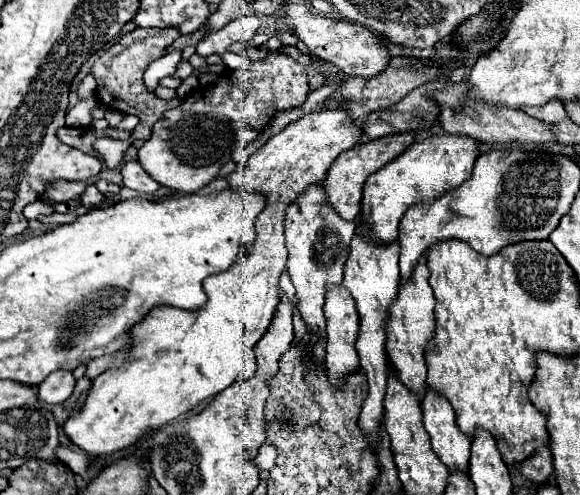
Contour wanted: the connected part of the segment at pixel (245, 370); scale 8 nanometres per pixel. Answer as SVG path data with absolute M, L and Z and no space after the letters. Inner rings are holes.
M344 108L310 112L272 136L230 176L232 190L256 190L268 196L266 208L256 220L256 240L250 254L240 256L224 274L204 280L204 292L208 294L204 310L192 314L160 306L132 330L128 362L96 376L84 404L64 422L64 432L76 448L90 456L110 456L126 450L146 434L228 388L240 374L244 380L254 374L254 346L272 324L280 304L280 276L286 272L288 260L284 246L286 208L308 186L320 184L332 162L342 152L358 146L362 138L364 130Z

